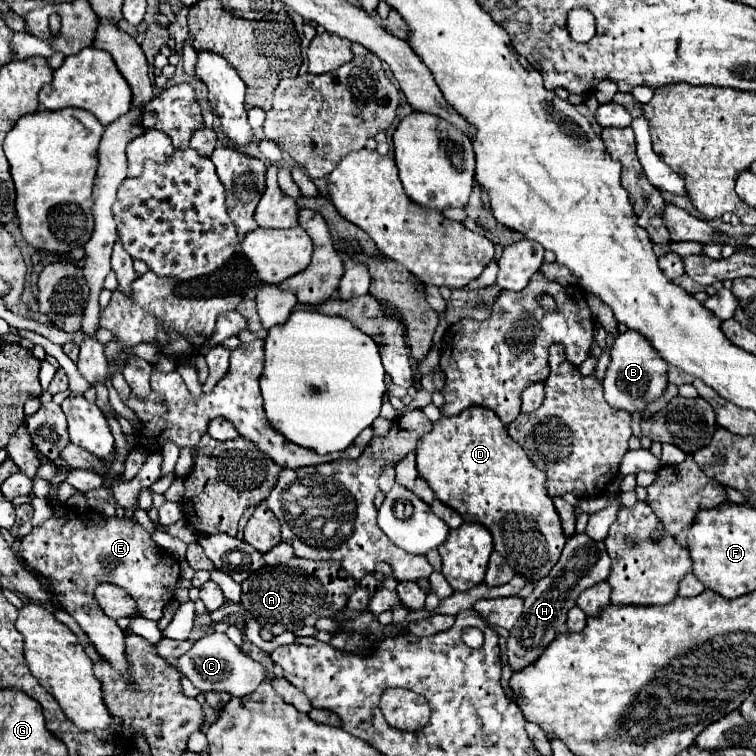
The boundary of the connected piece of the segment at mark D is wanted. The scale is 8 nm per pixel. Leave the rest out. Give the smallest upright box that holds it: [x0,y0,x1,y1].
[416,406,566,584]

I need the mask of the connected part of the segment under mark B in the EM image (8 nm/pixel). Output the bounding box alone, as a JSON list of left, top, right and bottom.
[604,330,668,412]

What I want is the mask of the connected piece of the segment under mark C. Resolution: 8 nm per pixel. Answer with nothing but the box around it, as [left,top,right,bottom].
[180,634,268,696]

